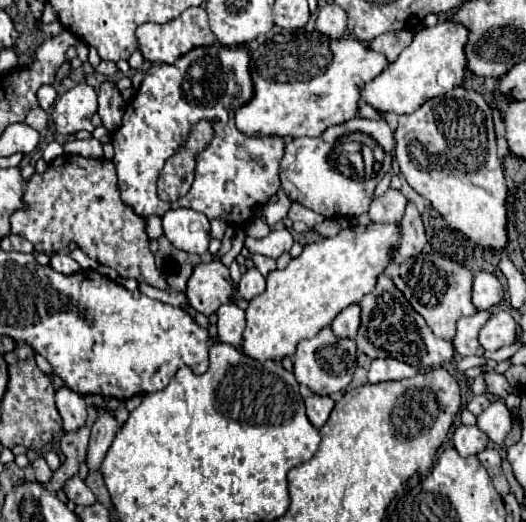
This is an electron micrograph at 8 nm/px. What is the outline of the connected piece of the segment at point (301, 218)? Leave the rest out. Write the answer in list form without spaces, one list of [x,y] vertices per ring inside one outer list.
[[[291,205],[289,219],[293,221],[293,231],[295,233],[307,233],[309,229],[313,229],[313,225],[317,225],[317,223],[323,221],[321,215],[313,213],[311,209],[305,209],[301,205]]]

